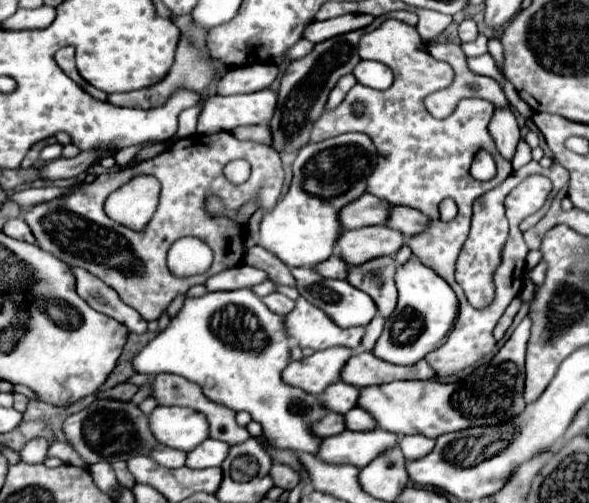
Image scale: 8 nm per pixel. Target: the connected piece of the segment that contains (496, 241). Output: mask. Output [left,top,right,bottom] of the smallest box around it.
[455,161,569,309]

